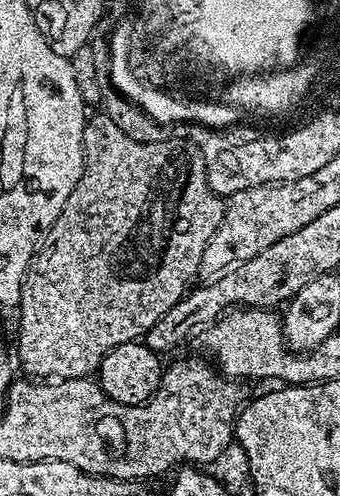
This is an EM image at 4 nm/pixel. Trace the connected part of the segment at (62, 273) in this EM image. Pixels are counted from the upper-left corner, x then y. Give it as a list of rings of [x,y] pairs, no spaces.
[[[100,111],[94,112],[88,122],[87,129],[90,134],[98,133],[101,141],[86,140],[85,143],[85,170],[71,195],[67,195],[67,203],[63,203],[63,211],[59,211],[59,219],[49,228],[38,250],[33,254],[33,261],[25,273],[24,283],[21,285],[20,303],[17,306],[21,312],[23,327],[36,339],[34,357],[31,361],[19,367],[25,375],[32,374],[45,365],[61,365],[61,373],[82,373],[84,377],[96,374],[101,367],[101,360],[105,354],[113,349],[113,341],[131,342],[142,338],[146,331],[155,325],[183,297],[190,286],[189,282],[197,277],[201,268],[201,261],[205,257],[206,247],[215,231],[222,223],[224,200],[211,191],[207,183],[206,163],[203,155],[194,144],[187,139],[180,141],[175,135],[163,143],[139,143],[131,139],[131,135],[123,135],[111,131],[113,124],[107,115]]]

